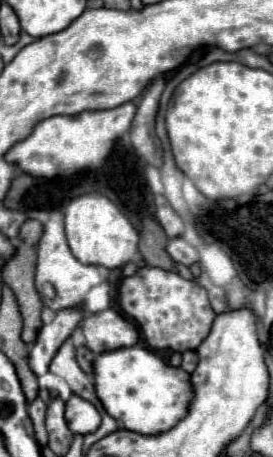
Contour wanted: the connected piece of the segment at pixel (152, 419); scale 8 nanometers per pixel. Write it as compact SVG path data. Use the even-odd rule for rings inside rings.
M143 344L131 348L119 348L113 352L103 352L95 358L95 390L105 410L125 428L137 434L161 434L173 428L181 418L185 418L189 410L189 402L193 402L193 386L189 382L189 374L183 368L173 368L163 362L157 352L149 350Z

